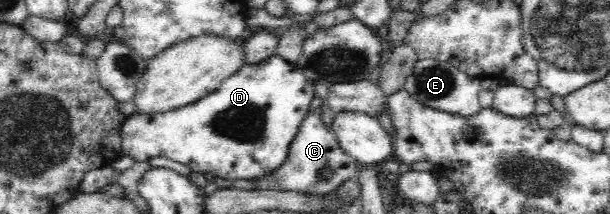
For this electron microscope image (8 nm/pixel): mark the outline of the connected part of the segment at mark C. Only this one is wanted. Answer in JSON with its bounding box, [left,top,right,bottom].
[252,109,360,197]

